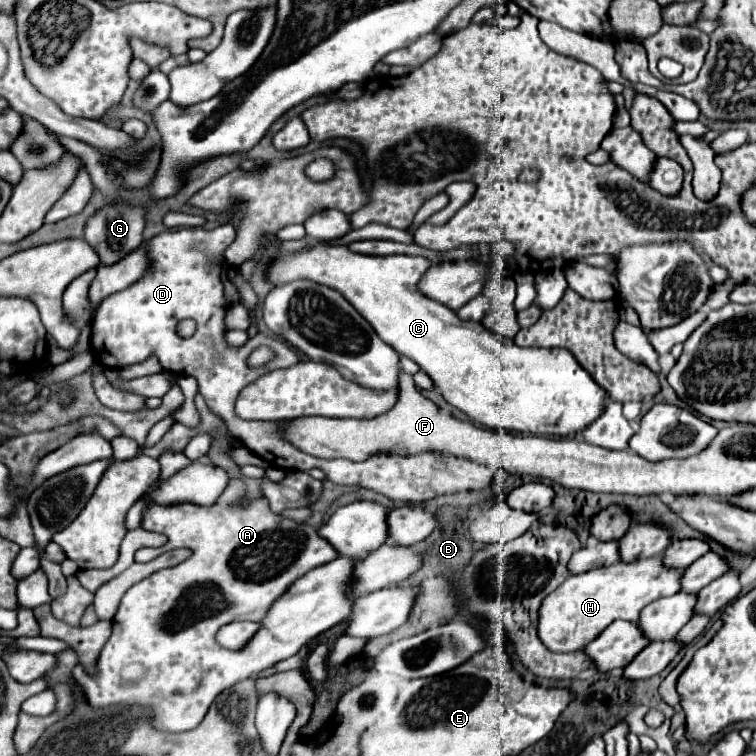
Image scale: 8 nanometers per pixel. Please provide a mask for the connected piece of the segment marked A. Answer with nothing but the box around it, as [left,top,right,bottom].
[72,479,354,733]

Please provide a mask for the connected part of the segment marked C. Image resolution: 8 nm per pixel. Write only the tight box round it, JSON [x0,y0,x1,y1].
[268,245,606,435]

